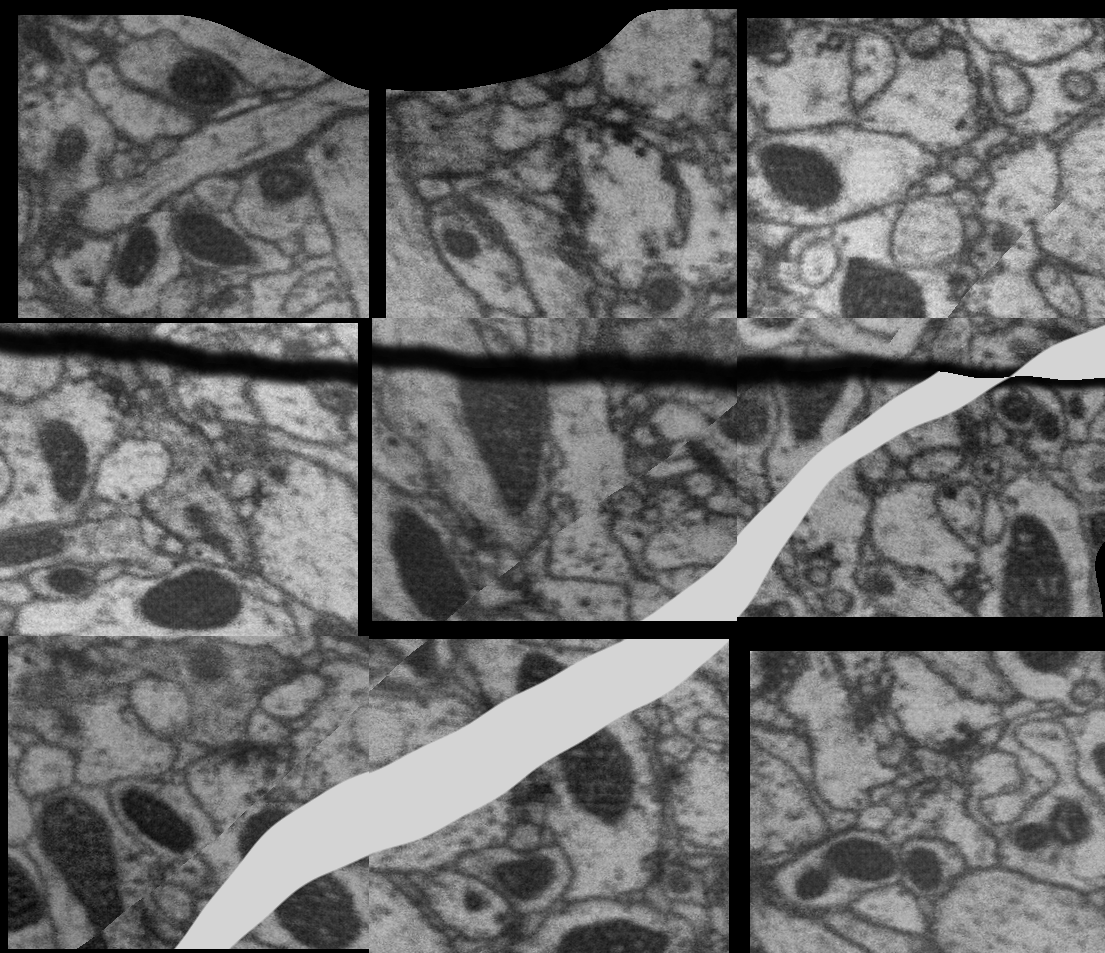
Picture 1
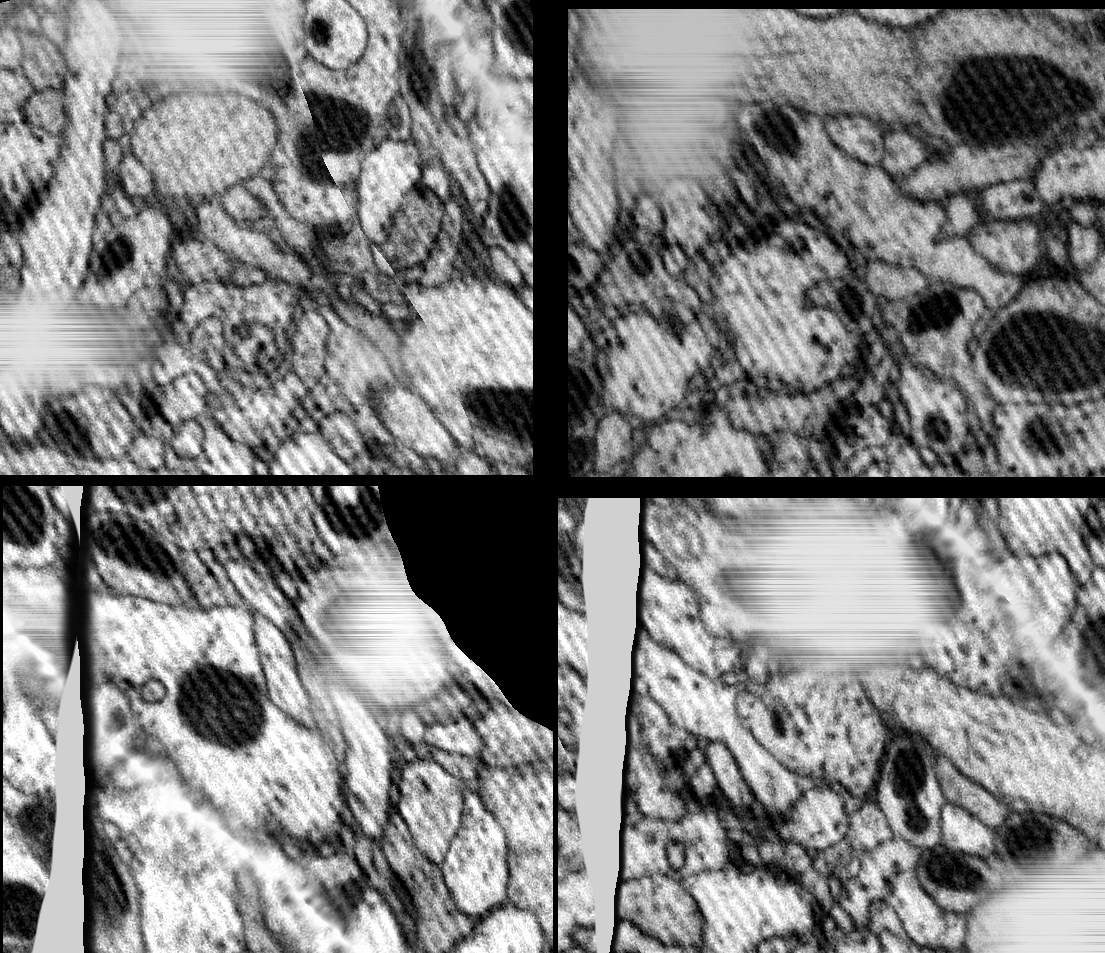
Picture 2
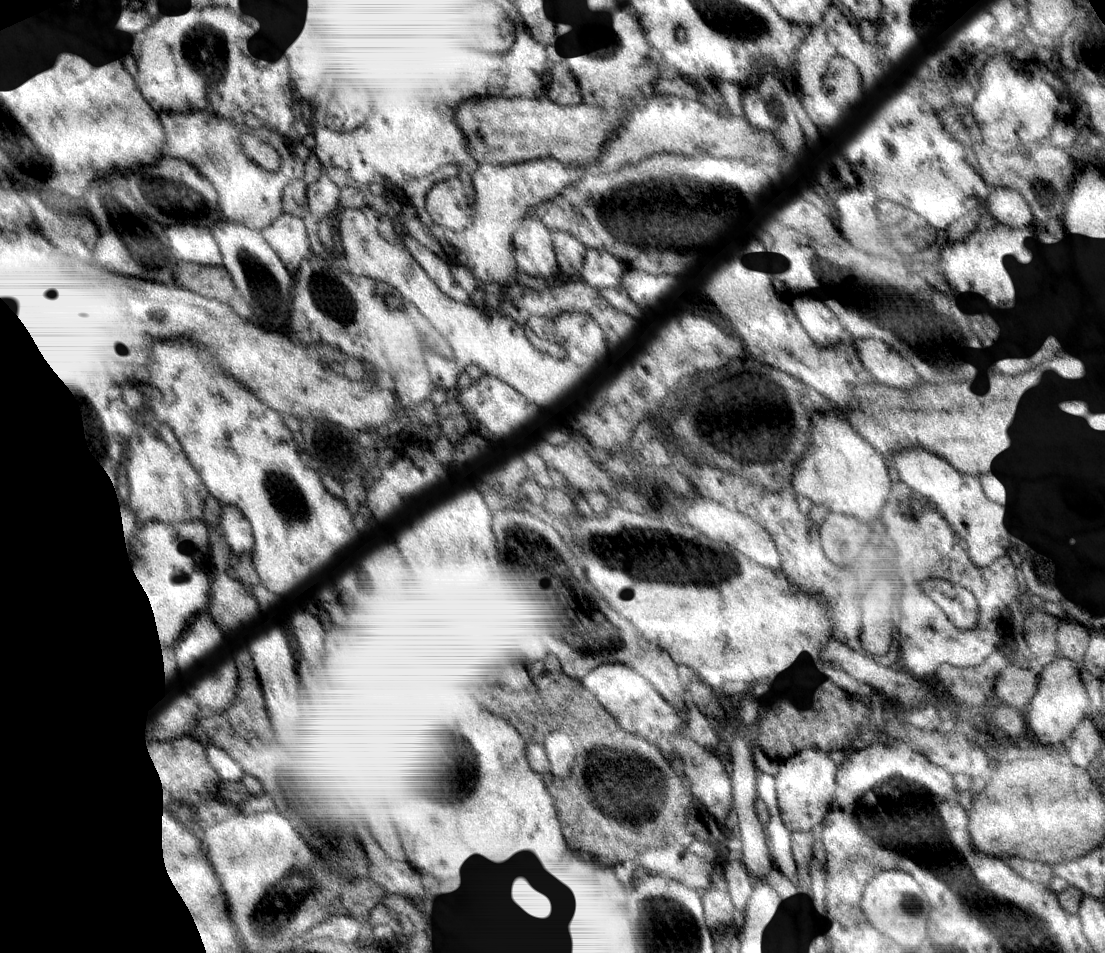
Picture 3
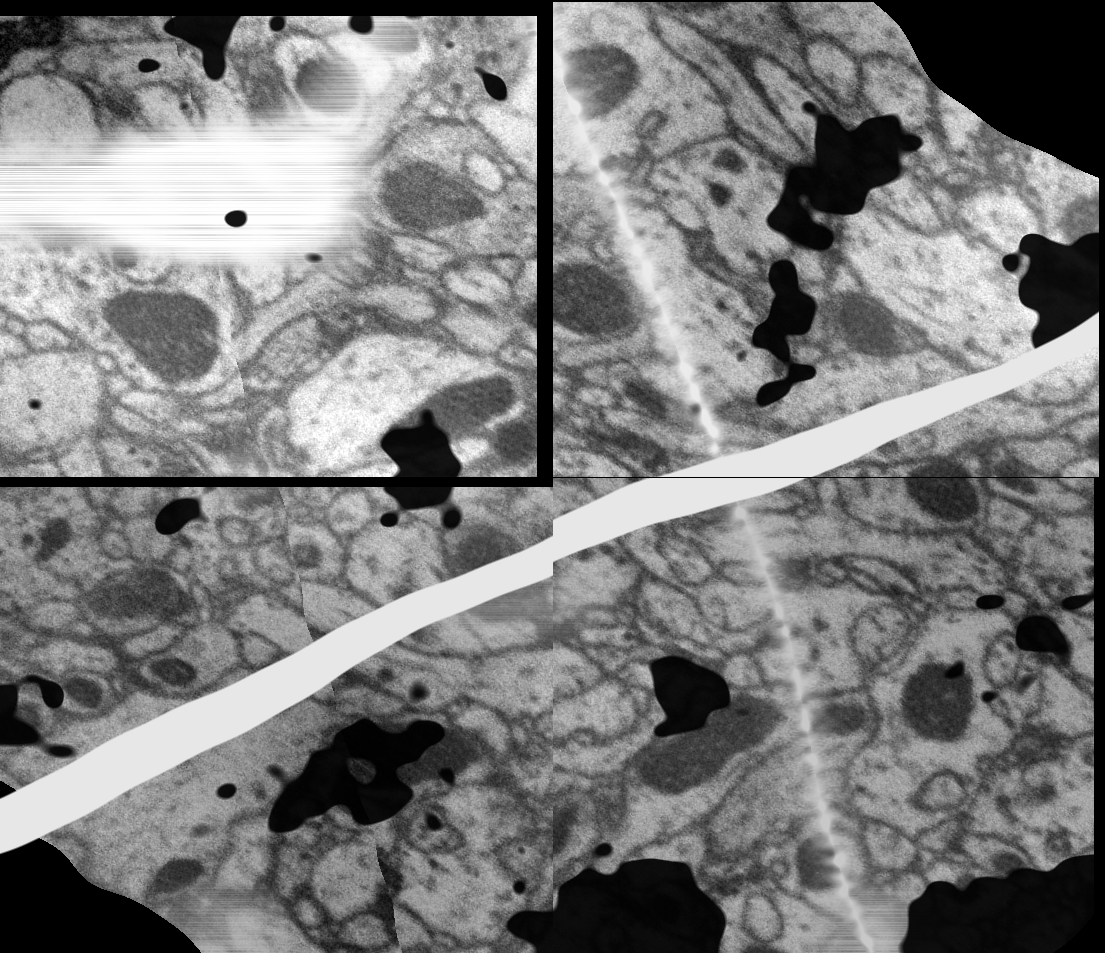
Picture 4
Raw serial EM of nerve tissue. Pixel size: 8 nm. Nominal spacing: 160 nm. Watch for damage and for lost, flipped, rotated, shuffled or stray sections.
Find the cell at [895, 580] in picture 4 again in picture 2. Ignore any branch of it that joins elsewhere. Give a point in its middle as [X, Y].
[727, 777]

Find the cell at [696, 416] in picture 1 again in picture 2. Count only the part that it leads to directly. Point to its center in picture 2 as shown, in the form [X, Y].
[1084, 243]

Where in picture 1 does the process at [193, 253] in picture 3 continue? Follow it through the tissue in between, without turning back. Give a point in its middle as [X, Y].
[894, 907]

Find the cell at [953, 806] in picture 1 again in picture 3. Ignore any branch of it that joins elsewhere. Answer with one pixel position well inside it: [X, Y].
[248, 196]

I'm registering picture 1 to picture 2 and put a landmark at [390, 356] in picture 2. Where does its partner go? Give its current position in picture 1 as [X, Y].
[263, 427]

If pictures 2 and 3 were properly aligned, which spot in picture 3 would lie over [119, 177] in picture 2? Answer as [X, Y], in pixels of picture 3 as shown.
[1094, 762]

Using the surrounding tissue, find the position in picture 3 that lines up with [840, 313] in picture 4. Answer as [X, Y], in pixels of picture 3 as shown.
[359, 476]

